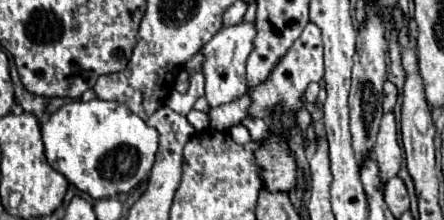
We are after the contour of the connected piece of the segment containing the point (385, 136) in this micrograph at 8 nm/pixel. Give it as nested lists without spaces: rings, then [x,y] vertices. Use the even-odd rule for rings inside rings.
[[[386,113],[382,117],[380,131],[376,137],[374,157],[376,157],[378,167],[380,167],[382,183],[386,183],[390,177],[394,177],[398,173],[400,161],[402,161],[402,151],[400,151],[398,141],[396,141],[396,123],[394,123],[392,113]]]

